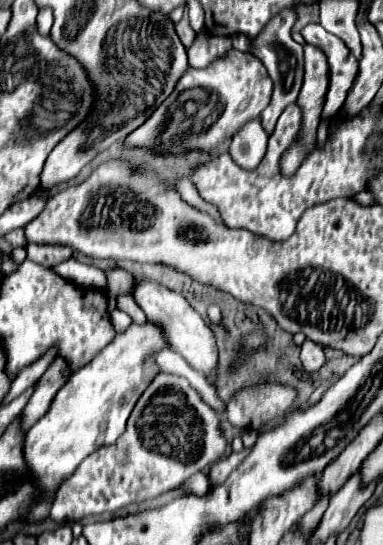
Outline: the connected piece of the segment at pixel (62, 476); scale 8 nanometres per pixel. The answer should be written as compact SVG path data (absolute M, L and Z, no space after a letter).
M131 325L127 331L117 333L117 337L93 361L71 373L67 383L53 397L47 413L25 433L23 457L39 493L33 497L27 513L19 517L21 523L45 519L57 487L73 475L77 465L95 449L117 441L125 431L133 405L159 373L153 355L165 345L165 337L157 325Z

